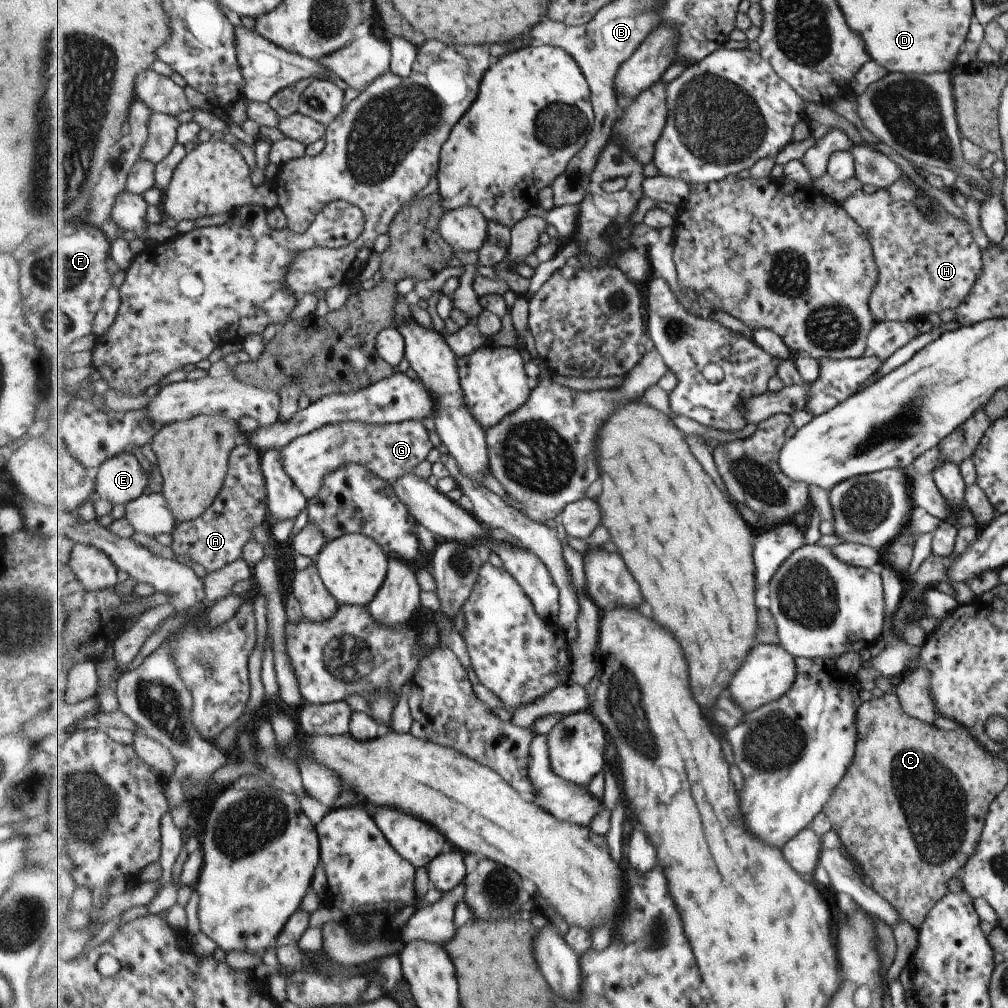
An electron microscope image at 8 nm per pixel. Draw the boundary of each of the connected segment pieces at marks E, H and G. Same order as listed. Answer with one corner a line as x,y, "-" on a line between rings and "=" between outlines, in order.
131,452
113,456
92,474
96,484
96,497
101,497
114,506
129,504
143,496
151,476
=
857,189
842,202
843,208
866,233
866,238
875,248
875,260
879,260
879,284
869,295
869,312
876,322
917,321
927,314
939,314
945,308
955,309
969,295
971,287
981,270
981,252
975,245
965,219
959,220
941,205
921,210
909,201
893,200
887,189
877,189
872,194
=
347,420
325,425
295,438
283,447
281,454
285,472
310,501
321,494
325,476
341,466
361,464
369,468
369,472
383,478
385,482
395,484
399,478
403,478
403,474
413,472
423,460
426,460
431,450
433,444
429,438
429,430
420,420
406,420
385,426

